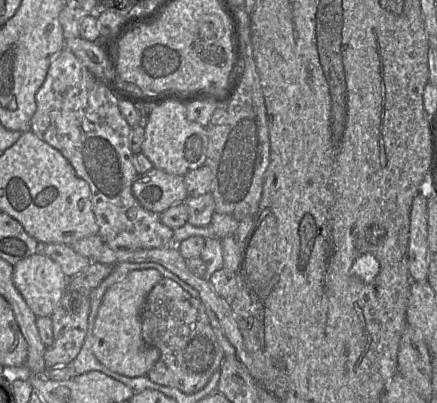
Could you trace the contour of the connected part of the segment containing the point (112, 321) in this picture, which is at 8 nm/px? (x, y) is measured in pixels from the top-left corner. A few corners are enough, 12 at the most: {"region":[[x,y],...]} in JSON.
{"region":[[131,271],[104,294],[92,351],[109,370],[147,376],[159,349],[141,313],[162,277]]}

